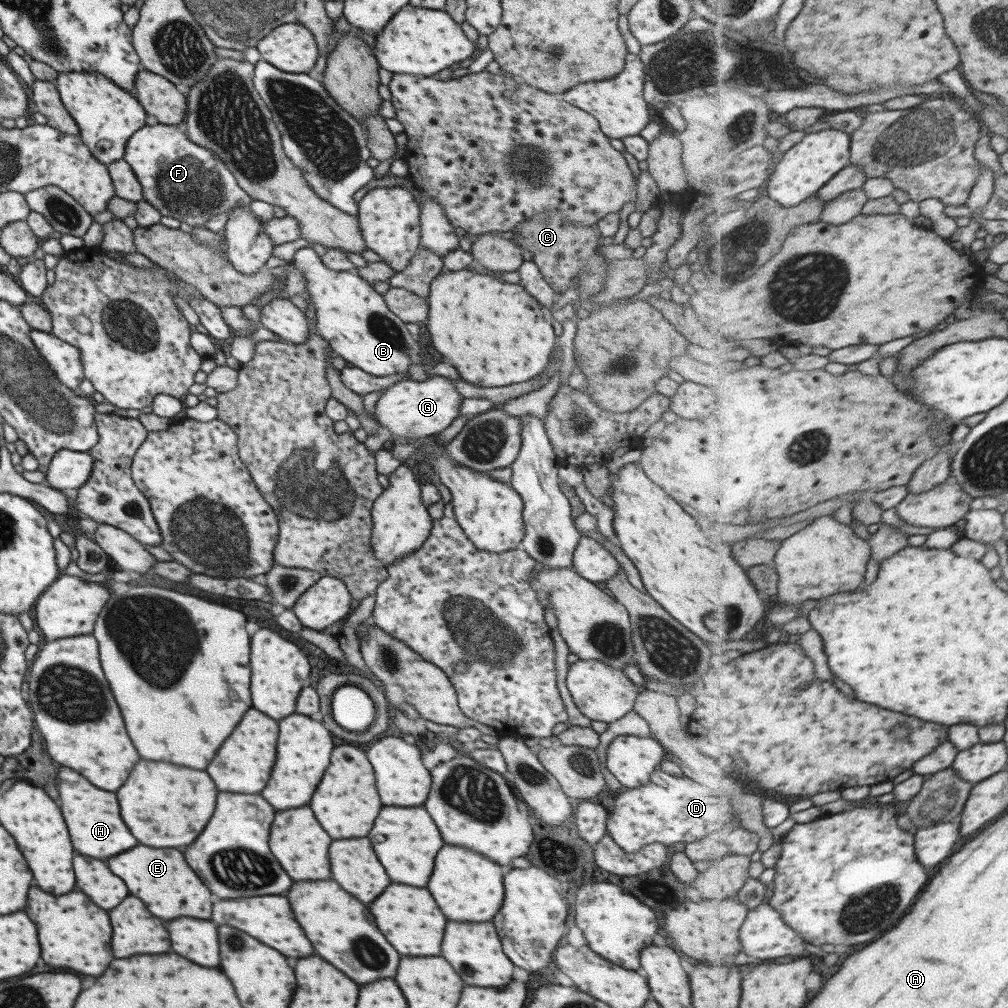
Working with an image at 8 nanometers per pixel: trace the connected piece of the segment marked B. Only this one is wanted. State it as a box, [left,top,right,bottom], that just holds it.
[291,249,420,377]

